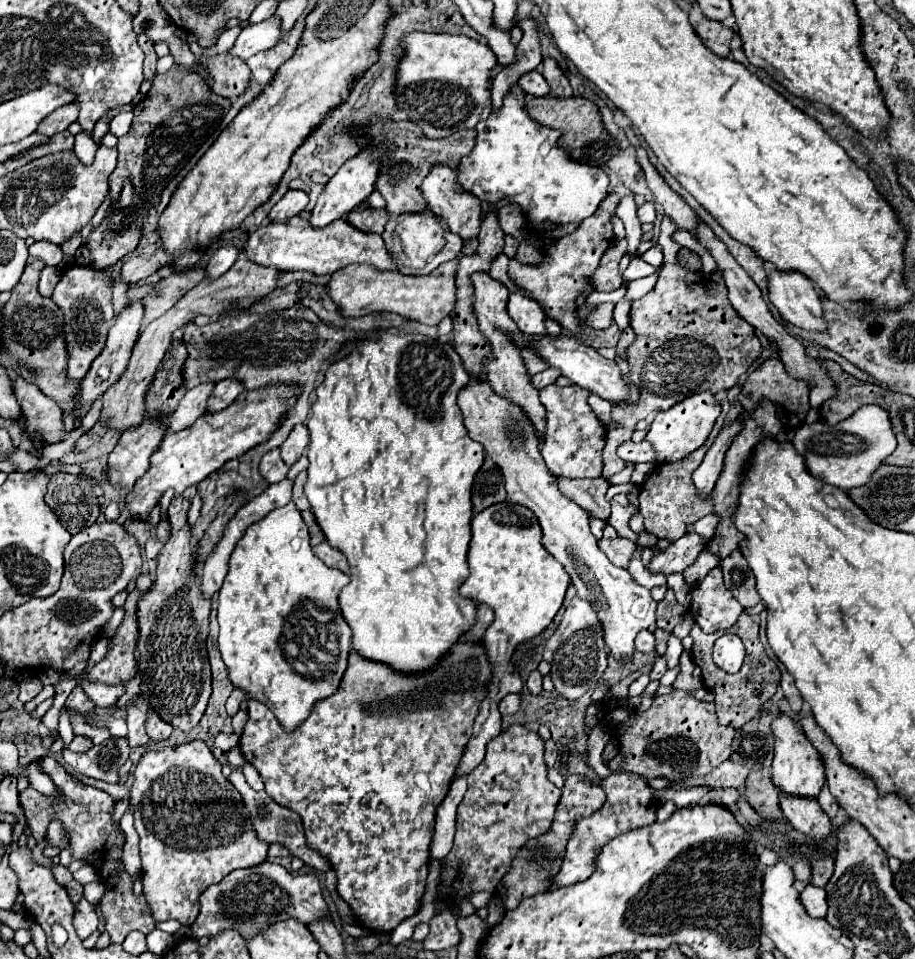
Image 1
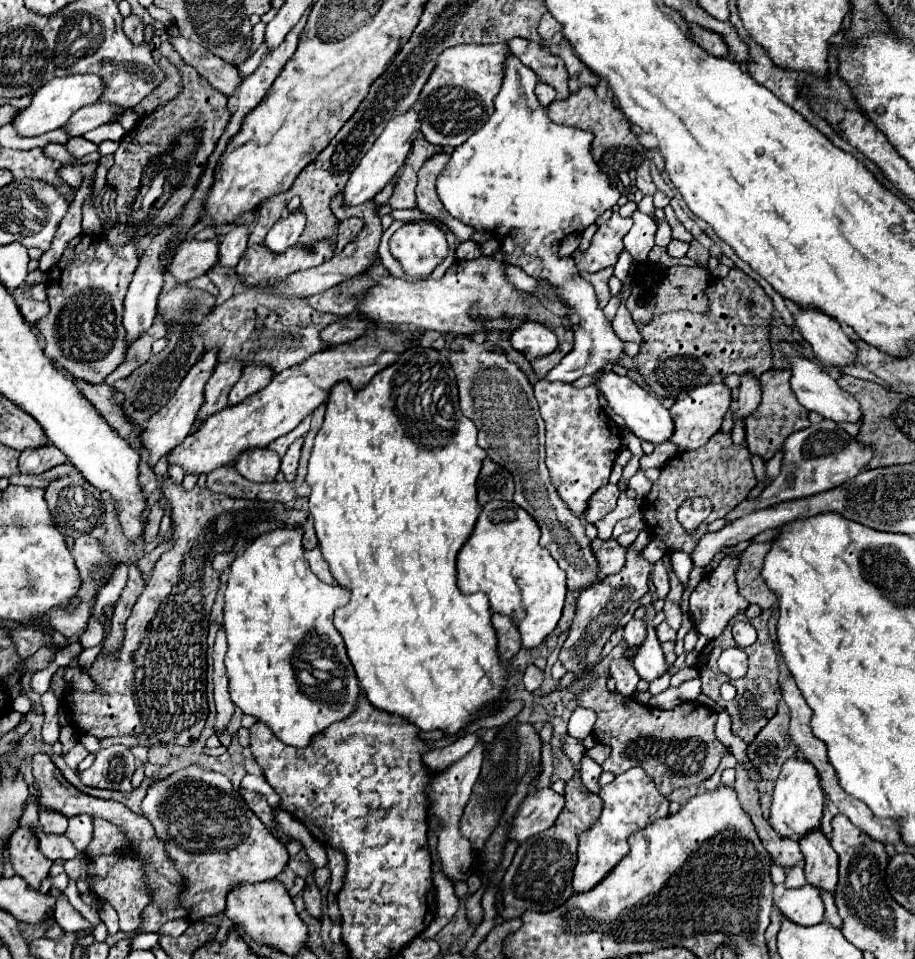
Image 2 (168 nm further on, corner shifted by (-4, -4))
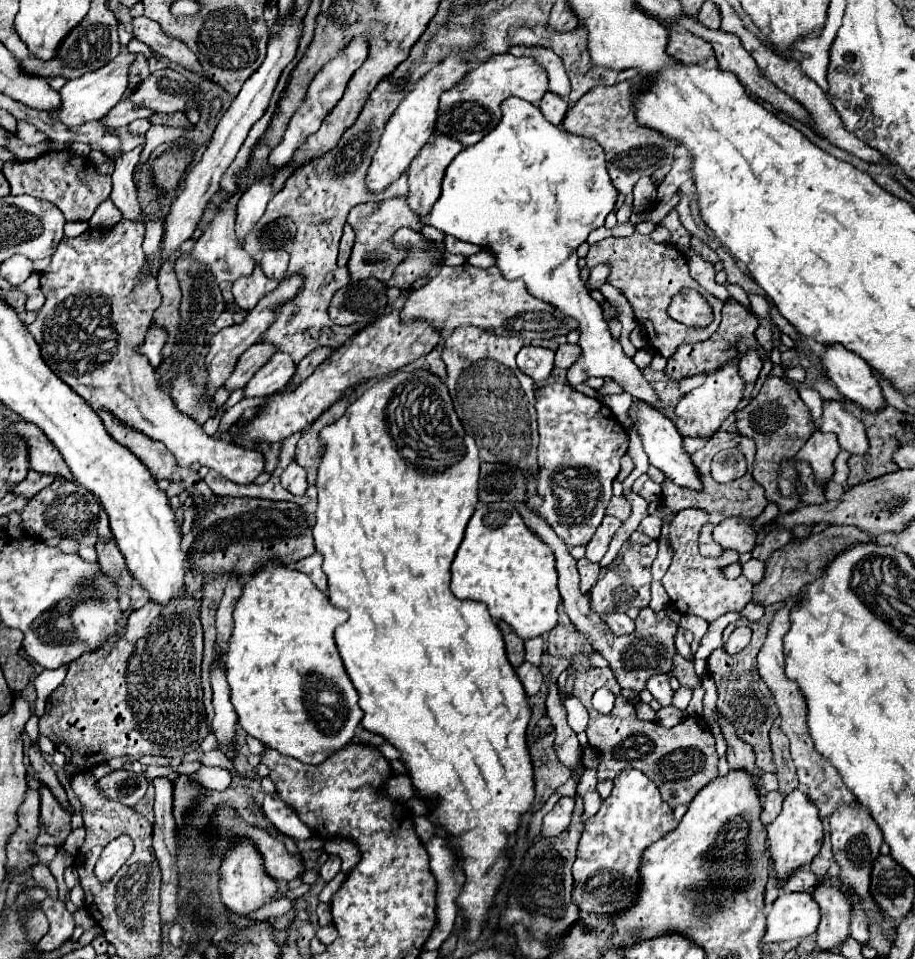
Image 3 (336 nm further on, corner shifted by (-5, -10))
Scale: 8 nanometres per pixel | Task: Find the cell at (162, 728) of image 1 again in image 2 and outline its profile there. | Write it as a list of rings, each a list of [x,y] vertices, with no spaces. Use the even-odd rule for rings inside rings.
[[[152,742],[152,748],[148,752],[148,762],[156,766],[168,766],[170,764],[170,748],[160,742]]]

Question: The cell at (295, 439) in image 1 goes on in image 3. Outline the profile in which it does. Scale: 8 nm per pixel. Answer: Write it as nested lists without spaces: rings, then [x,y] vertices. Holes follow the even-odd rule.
[[[295,460],[283,470],[281,474],[281,486],[287,488],[295,496],[303,496],[307,490],[307,480],[305,480],[305,468],[301,468]]]

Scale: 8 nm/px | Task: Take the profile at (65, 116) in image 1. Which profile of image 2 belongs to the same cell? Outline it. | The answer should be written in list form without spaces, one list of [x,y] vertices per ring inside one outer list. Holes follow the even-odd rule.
[[[98,102],[98,104],[92,104],[92,106],[86,106],[86,108],[80,108],[72,118],[70,122],[64,126],[64,130],[70,132],[70,136],[82,136],[102,124],[110,124],[110,122],[116,122],[118,116],[122,114],[124,108],[118,108],[116,104],[110,104],[110,102]]]

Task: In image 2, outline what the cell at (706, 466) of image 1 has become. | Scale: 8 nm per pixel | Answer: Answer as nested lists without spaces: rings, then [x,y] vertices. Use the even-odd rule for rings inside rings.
[[[746,372],[746,376],[740,376],[740,396],[734,420],[744,420],[744,416],[748,416],[758,404],[760,404],[760,380],[754,374]]]

